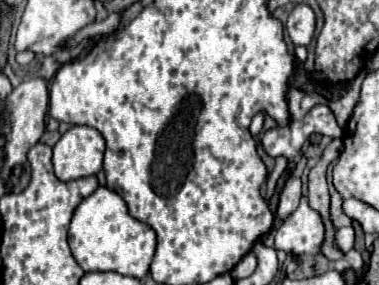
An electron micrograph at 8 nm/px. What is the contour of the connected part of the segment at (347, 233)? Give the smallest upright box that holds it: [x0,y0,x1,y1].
[336,226,354,254]

